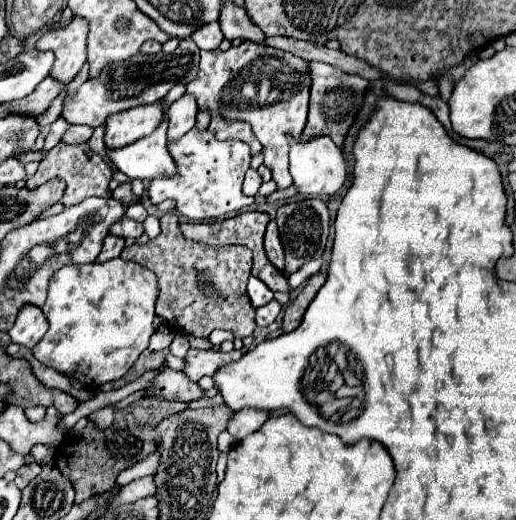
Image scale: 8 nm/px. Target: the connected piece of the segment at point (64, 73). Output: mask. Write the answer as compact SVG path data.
M73 17L65 27L47 29L39 37L35 47L41 51L51 49L57 57L51 77L69 83L81 71L81 67L87 63L87 35L89 21L83 17Z

